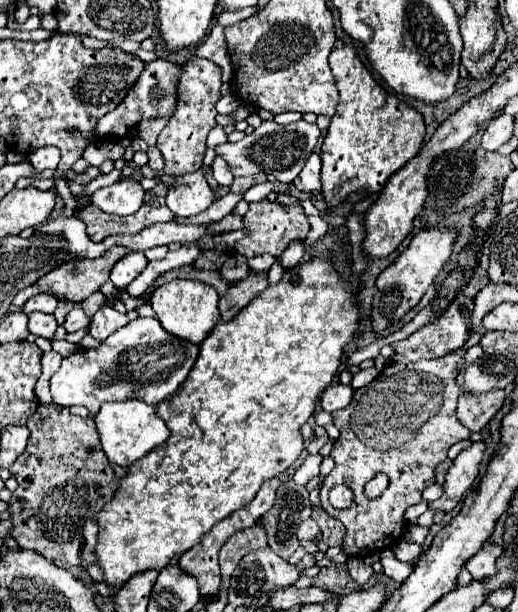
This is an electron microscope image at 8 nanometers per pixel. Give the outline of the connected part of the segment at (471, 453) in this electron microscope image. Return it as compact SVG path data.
M475 442L471 448L463 450L455 458L453 466L447 472L447 482L443 484L445 494L439 500L431 502L431 508L449 512L461 502L461 498L467 494L467 490L473 486L473 482L479 474L479 466L481 466L481 460L485 456L485 450L487 450L487 444Z

